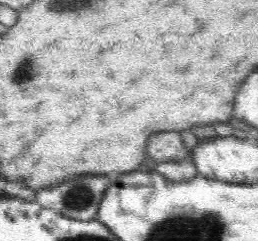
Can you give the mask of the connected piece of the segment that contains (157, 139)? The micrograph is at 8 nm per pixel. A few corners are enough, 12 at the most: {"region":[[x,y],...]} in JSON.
{"region":[[178,131],[151,134],[146,152],[154,162],[190,158]]}

